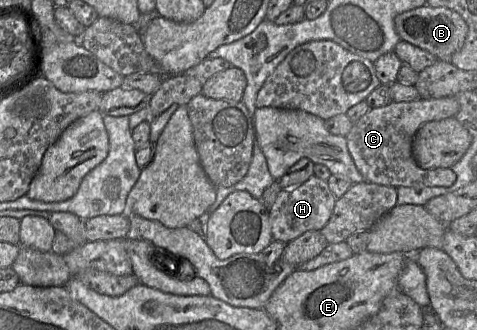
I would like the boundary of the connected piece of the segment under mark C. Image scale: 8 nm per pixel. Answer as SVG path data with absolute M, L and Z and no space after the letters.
M454 97L438 99L419 99L412 102L391 102L385 107L370 109L356 123L346 136L347 146L354 163L364 178L364 181L391 187L424 188L432 186L448 187L457 179L451 168L422 169L412 155L412 142L418 129L425 123L454 117L460 110Z

